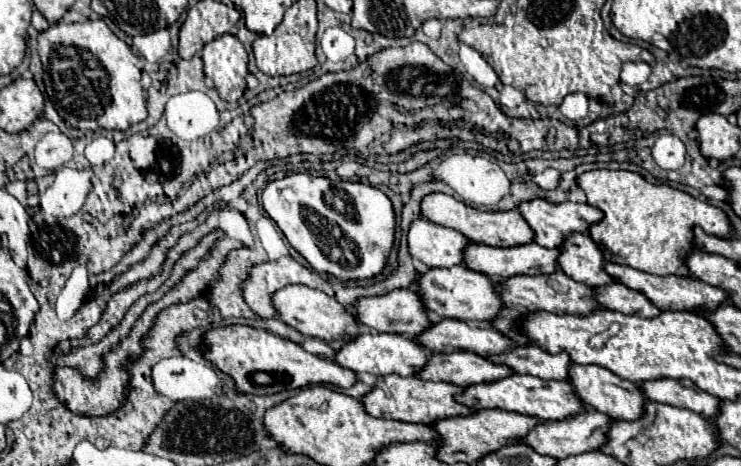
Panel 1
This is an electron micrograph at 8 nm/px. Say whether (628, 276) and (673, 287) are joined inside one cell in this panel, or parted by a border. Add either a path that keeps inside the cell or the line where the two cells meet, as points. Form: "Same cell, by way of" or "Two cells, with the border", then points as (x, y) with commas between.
Same cell, by way of (668, 298)

